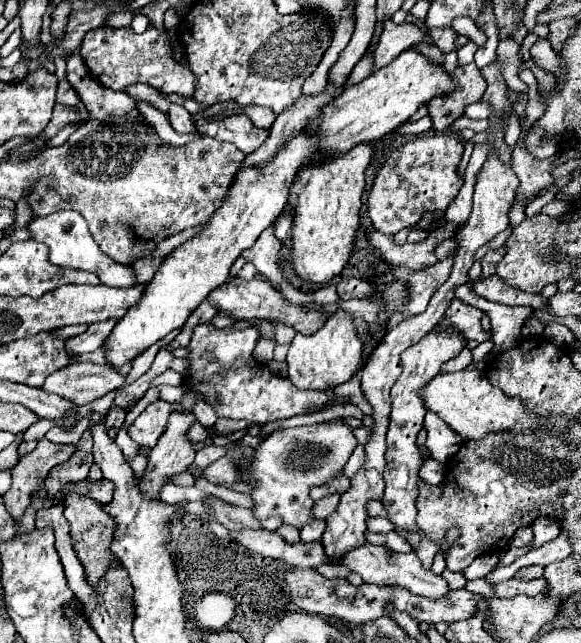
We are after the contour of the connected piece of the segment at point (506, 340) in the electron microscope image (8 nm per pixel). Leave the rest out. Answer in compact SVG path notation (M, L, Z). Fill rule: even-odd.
M467 285L457 287L455 297L489 315L491 325L495 327L495 331L491 331L495 351L505 351L517 345L517 341L521 339L521 327L533 311L531 307L507 307L501 303L491 303L475 295Z

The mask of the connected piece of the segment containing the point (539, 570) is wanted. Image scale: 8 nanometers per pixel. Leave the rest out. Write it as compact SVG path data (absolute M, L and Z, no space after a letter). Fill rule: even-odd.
M531 565L531 567L521 567L521 569L513 575L513 579L539 579L539 577L543 577L543 567L535 567L535 565Z

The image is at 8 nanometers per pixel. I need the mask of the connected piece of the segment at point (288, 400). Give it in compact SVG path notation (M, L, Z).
M211 323L197 325L187 347L187 359L191 361L193 375L189 377L189 383L183 383L183 387L201 393L203 399L211 403L217 417L251 421L257 425L301 415L309 407L325 405L325 391L321 393L313 389L297 389L287 377L277 377L265 365L257 363L253 359L253 347L257 343L257 337L259 331L255 327L235 331L231 327L215 329Z

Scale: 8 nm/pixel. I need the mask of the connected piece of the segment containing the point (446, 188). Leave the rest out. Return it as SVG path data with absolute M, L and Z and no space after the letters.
M455 133L421 137L395 149L377 171L375 183L367 199L367 213L373 227L385 235L395 235L399 227L415 225L425 211L445 211L463 185L463 179L455 173L461 157L463 143L461 137Z

